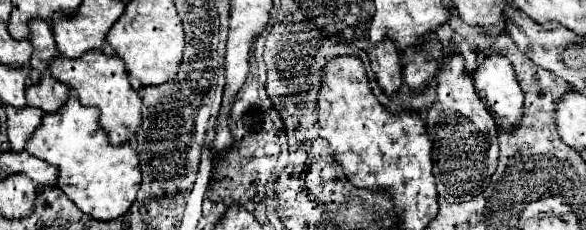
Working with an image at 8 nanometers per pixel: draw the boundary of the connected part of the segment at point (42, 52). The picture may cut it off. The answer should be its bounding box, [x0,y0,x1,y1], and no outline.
[29,20,57,84]

